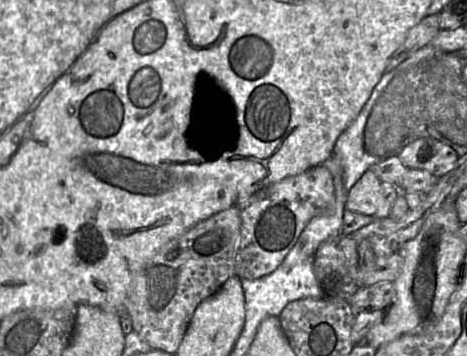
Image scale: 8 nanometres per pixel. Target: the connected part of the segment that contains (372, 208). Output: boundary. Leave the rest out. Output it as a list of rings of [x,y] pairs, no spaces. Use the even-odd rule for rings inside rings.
[[[368,169],[348,192],[345,208],[374,216],[383,206],[382,182]]]

